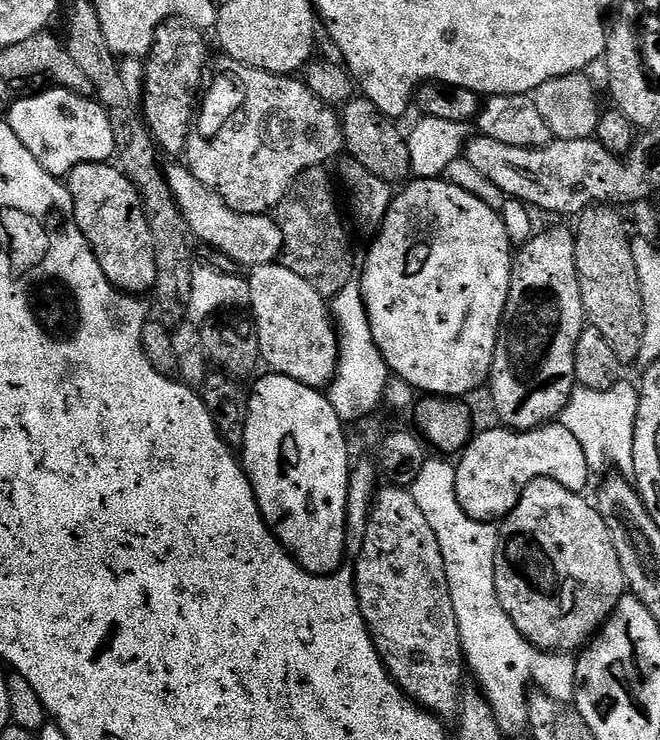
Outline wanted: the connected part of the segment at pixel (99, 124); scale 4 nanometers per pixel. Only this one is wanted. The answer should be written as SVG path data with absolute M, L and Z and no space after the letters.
M49 87L45 91L25 96L8 109L6 119L14 134L18 134L18 142L22 142L22 146L26 146L26 150L30 150L30 154L34 154L40 165L54 177L67 177L79 164L103 164L115 157L114 130L110 130L110 118L106 110L95 99L80 96L68 88Z

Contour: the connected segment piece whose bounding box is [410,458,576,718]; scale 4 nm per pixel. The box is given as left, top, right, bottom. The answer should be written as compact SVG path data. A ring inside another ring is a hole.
M425 459L410 491L414 502L418 502L418 510L426 514L426 522L430 522L430 530L434 530L442 550L467 671L476 675L475 683L483 688L497 717L525 715L524 687L531 680L540 687L537 689L555 700L571 701L576 694L576 660L568 654L541 652L510 622L506 610L502 610L502 602L498 602L494 558L500 534L495 523L475 520L462 510L456 493L456 464Z

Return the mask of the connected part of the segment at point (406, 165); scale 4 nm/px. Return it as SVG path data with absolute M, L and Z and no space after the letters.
M353 98L343 105L340 126L344 133L347 155L357 160L374 178L382 178L390 186L400 186L412 176L410 150L405 133L396 129L397 121L388 113L378 110L374 102Z

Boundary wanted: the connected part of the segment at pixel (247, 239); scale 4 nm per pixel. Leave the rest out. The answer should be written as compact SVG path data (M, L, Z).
M183 163L169 167L166 172L172 193L190 226L193 237L212 248L217 248L224 256L229 256L236 264L274 264L281 259L284 251L282 230L271 215L251 216L230 210L218 194L214 194Z

